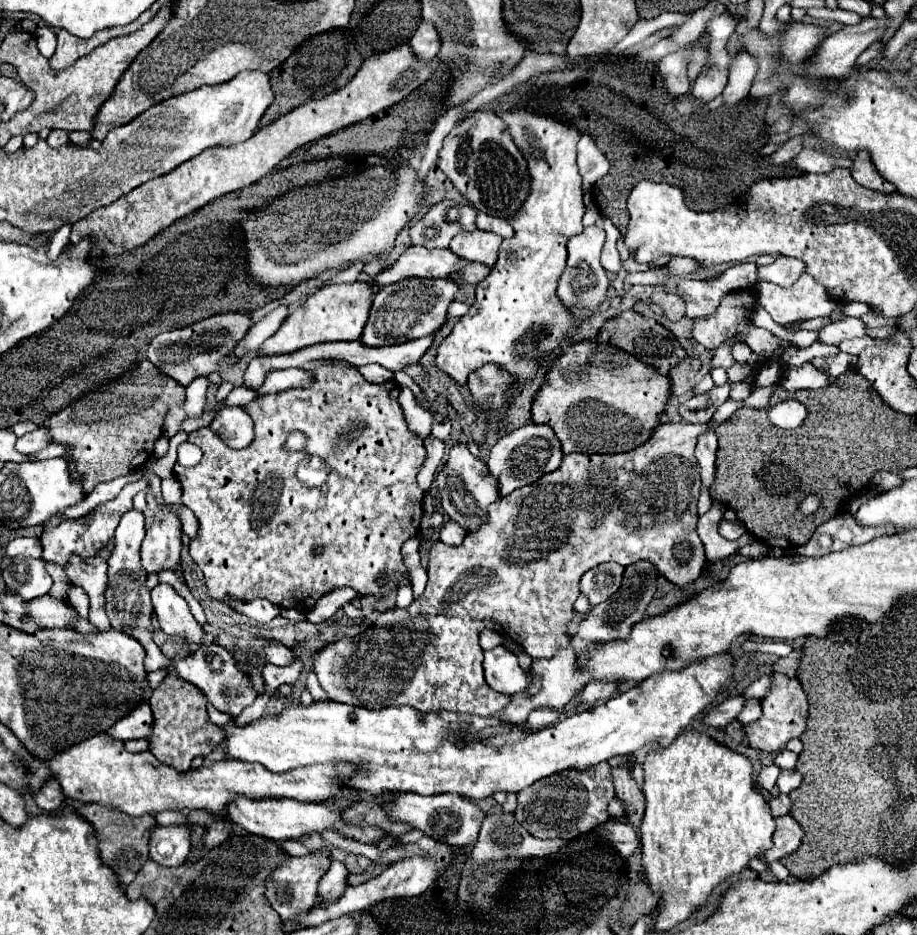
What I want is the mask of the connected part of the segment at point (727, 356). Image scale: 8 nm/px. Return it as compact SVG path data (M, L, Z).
M730 339L724 345L715 350L715 355L712 360L712 368L723 366L723 368L727 370L735 363L735 359L731 354L731 347L736 342L735 339Z

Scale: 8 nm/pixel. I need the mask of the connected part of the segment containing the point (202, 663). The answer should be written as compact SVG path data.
M200 644L196 652L188 654L184 660L174 662L174 670L182 680L198 686L216 710L226 712L230 716L238 716L246 706L250 706L256 700L256 692L248 682L246 674L234 664L230 652L218 644Z

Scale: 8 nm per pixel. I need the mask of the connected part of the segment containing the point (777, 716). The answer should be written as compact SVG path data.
M774 672L770 692L760 700L760 706L762 706L762 718L744 726L746 740L752 748L758 748L758 750L768 752L768 754L776 754L776 752L786 748L788 740L798 738L806 730L808 700L806 700L806 694L796 678Z

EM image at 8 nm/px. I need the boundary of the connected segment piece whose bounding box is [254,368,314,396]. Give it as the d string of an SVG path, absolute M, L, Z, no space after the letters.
M286 368L286 370L278 370L266 376L266 382L262 382L258 386L258 390L254 390L258 396L264 394L272 394L272 392L282 392L286 388L294 388L294 386L308 386L314 382L314 376L306 370L298 370L298 368Z

